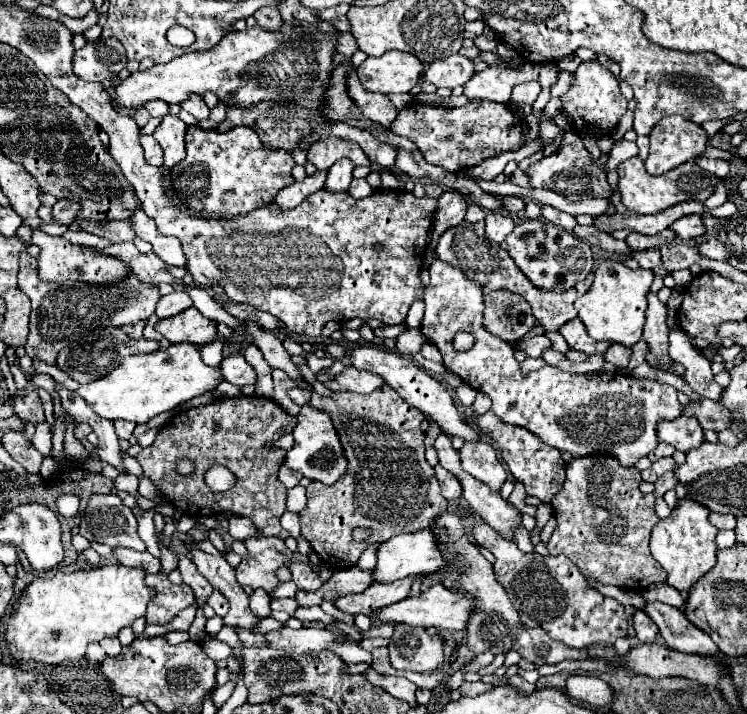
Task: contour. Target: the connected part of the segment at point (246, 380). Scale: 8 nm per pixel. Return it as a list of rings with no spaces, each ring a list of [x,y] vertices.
[[[237,354],[237,356],[227,356],[227,358],[223,358],[221,370],[223,370],[225,380],[231,382],[231,384],[237,384],[237,386],[247,386],[247,384],[251,384],[251,386],[255,386],[255,382],[257,382],[255,370],[253,370],[253,368],[245,362],[245,358],[239,356],[239,354]]]

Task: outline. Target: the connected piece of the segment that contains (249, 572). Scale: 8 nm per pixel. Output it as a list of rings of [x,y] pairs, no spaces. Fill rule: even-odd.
[[[249,538],[245,542],[249,550],[249,558],[245,558],[237,568],[237,580],[243,586],[251,588],[263,588],[265,592],[271,592],[279,580],[275,576],[279,566],[285,566],[291,562],[293,552],[285,546],[279,538]]]

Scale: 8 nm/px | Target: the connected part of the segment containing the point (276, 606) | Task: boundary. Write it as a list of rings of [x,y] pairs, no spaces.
[[[285,598],[285,600],[273,600],[271,602],[271,608],[273,610],[283,610],[287,614],[293,614],[299,608],[299,604],[297,604],[295,598]]]

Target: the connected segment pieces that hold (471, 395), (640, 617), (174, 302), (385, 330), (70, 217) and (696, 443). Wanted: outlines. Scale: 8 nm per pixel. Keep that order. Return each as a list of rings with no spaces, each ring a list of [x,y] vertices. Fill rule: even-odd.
[[[467,384],[457,386],[457,398],[461,400],[461,404],[463,404],[463,406],[473,406],[475,396],[477,396],[477,390],[473,390],[471,386],[467,386]]]
[[[637,610],[633,614],[633,626],[635,626],[639,642],[653,642],[657,638],[657,634],[659,634],[657,624],[643,610]]]
[[[171,292],[169,296],[163,296],[159,302],[157,302],[157,310],[155,314],[159,318],[171,318],[171,316],[177,316],[181,314],[183,310],[187,310],[189,306],[193,306],[193,300],[187,292]]]
[[[406,324],[399,325],[385,325],[384,327],[374,329],[374,334],[376,337],[381,338],[396,338],[399,333],[407,330]]]
[[[57,200],[51,208],[51,216],[59,224],[71,224],[75,220],[75,214],[79,210],[79,204],[73,200]]]
[[[681,414],[673,422],[659,424],[659,442],[667,442],[681,452],[689,452],[691,448],[699,448],[703,442],[703,428],[695,416]]]

